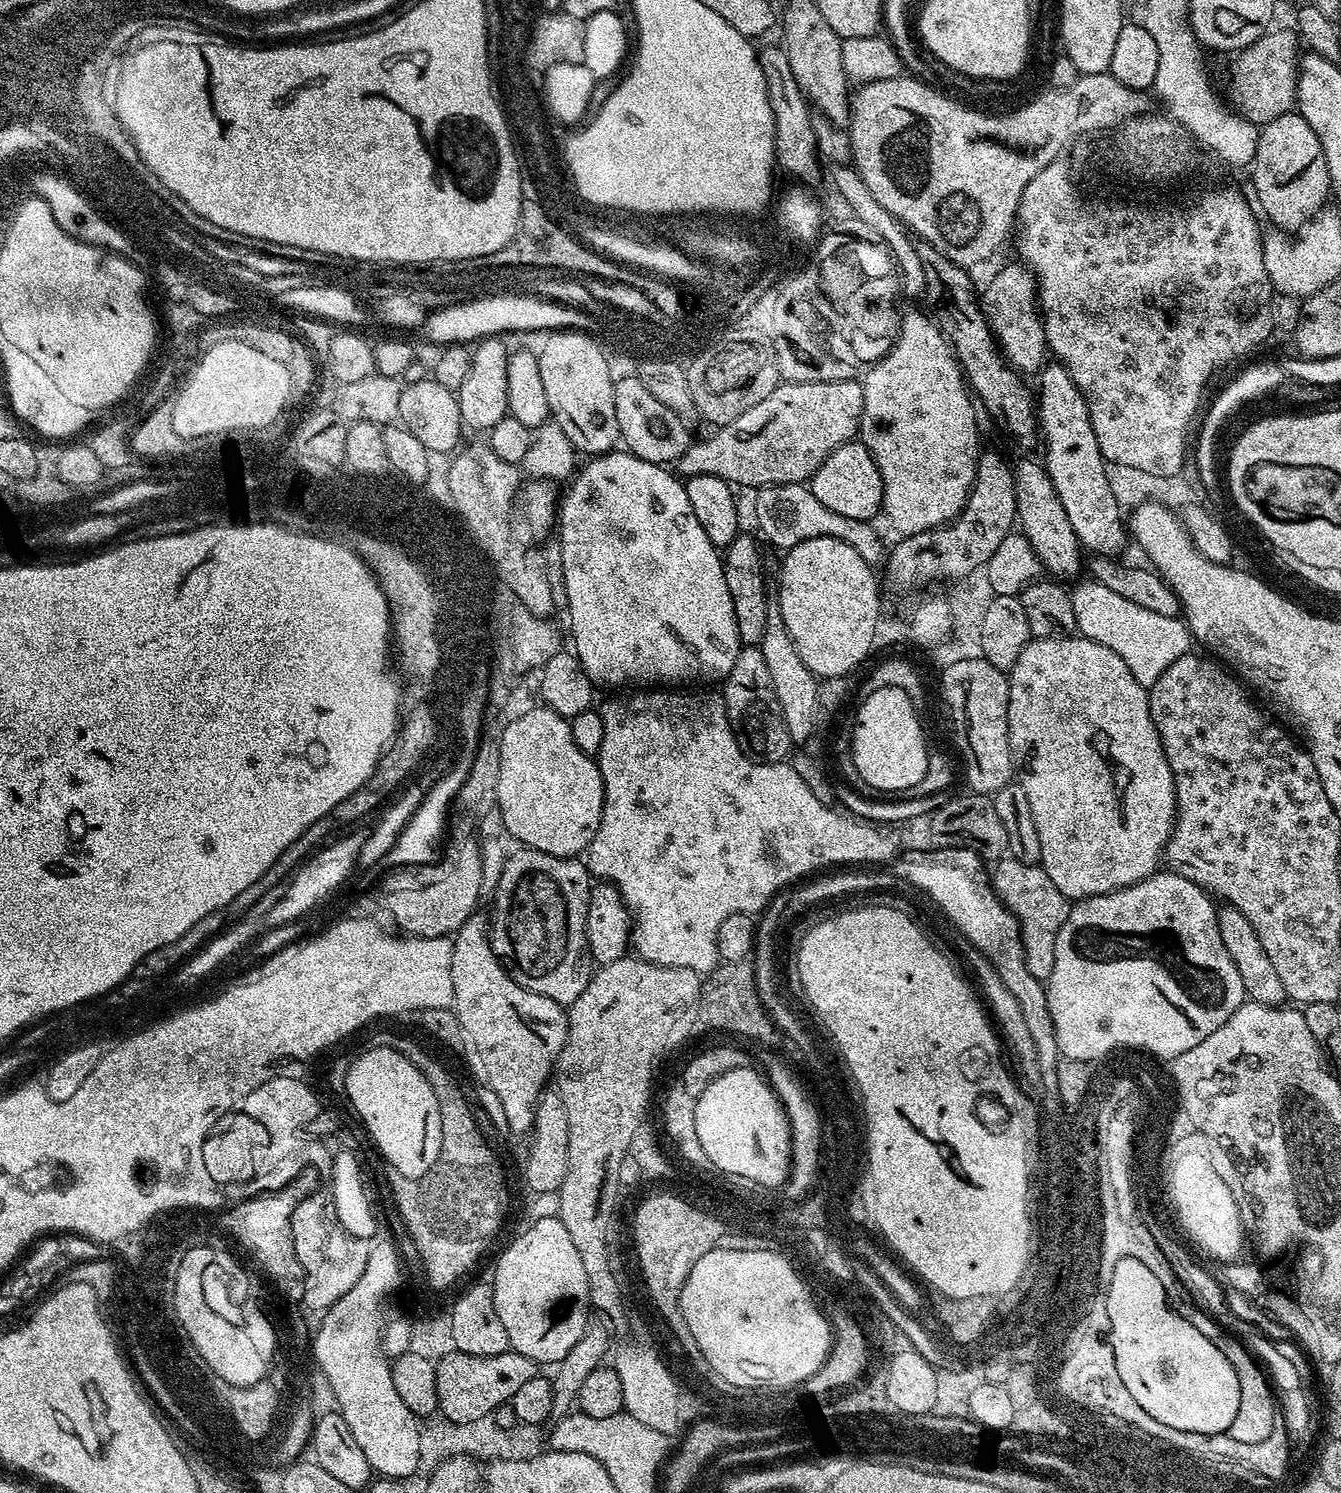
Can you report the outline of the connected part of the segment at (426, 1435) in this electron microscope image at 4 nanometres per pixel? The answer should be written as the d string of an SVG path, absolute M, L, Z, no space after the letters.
M492 1415L481 1420L475 1420L469 1424L455 1424L443 1418L436 1418L428 1423L425 1423L420 1429L420 1462L428 1470L437 1468L437 1466L444 1460L448 1460L451 1456L465 1456L468 1458L481 1456L484 1462L494 1460L527 1460L528 1457L535 1455L535 1452L541 1447L539 1444L542 1444L542 1432L540 1432L541 1429L537 1425L517 1422L514 1426L503 1428L498 1426L498 1422L494 1422Z

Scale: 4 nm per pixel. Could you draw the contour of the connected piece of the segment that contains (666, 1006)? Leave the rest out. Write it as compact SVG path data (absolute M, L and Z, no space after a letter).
M626 954L621 960L597 967L586 990L582 990L582 994L578 994L578 998L567 1009L568 1042L560 1051L554 1069L554 1088L560 1093L562 1106L566 1106L566 1122L570 1126L570 1162L559 1190L559 1217L585 1269L588 1269L588 1213L593 1208L594 1200L601 1201L603 1192L613 1183L611 1156L620 1159L620 1153L628 1144L632 1130L644 1111L647 1082L653 1065L657 1064L665 1049L672 1047L684 1037L684 1032L688 1032L688 1026L676 1020L678 1016L674 1010L670 969Z

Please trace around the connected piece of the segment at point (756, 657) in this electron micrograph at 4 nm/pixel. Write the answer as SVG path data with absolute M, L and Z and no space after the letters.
M741 647L738 658L734 658L734 666L730 666L730 674L722 681L722 687L724 709L741 750L760 762L787 761L790 747L787 726L759 647Z

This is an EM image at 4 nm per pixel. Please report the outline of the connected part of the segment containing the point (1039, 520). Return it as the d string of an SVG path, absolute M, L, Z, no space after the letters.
M1024 460L1013 467L1013 476L1016 515L1021 533L1030 542L1037 558L1049 575L1060 580L1066 579L1064 576L1072 577L1079 572L1080 568L1082 570L1082 547L1046 469L1039 461Z

